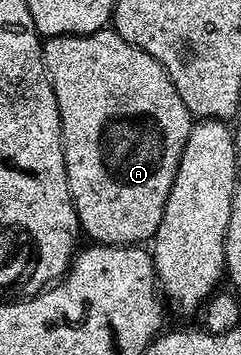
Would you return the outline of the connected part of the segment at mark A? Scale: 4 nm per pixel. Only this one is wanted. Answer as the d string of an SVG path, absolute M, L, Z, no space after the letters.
M102 29L97 31L93 35L55 35L46 38L43 43L43 54L45 57L45 72L49 74L49 81L53 84L53 92L55 93L55 101L57 102L57 108L59 109L59 117L61 118L61 144L63 145L63 153L65 154L65 172L67 173L67 185L69 186L69 192L73 198L73 204L77 210L77 222L80 230L85 231L90 235L90 240L97 243L108 243L110 245L141 245L146 241L144 239L152 240L157 234L159 229L159 221L163 217L163 209L167 205L167 197L171 193L171 185L175 181L175 173L177 172L177 166L181 160L181 154L185 148L185 142L189 136L189 129L191 126L191 116L189 110L183 105L183 101L179 97L179 93L175 89L175 85L171 81L171 77L163 69L163 65L159 65L159 61L155 61L155 57L151 57L143 49L133 47L127 41L123 41L123 37L119 37L117 32L112 29Z

